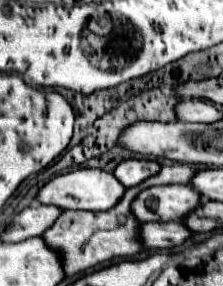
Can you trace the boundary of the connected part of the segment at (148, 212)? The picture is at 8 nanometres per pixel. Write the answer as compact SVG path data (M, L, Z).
M152 186L136 196L136 200L132 202L132 214L138 222L180 220L184 214L194 210L200 200L200 194L194 192L192 186Z

